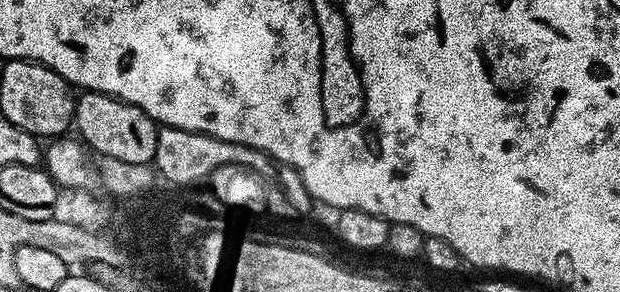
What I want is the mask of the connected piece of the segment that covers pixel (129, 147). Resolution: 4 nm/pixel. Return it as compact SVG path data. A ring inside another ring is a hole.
M86 91L77 96L74 123L85 146L90 149L95 147L98 155L116 157L120 161L153 164L159 124L131 103L123 103L121 99L102 95L98 91Z

